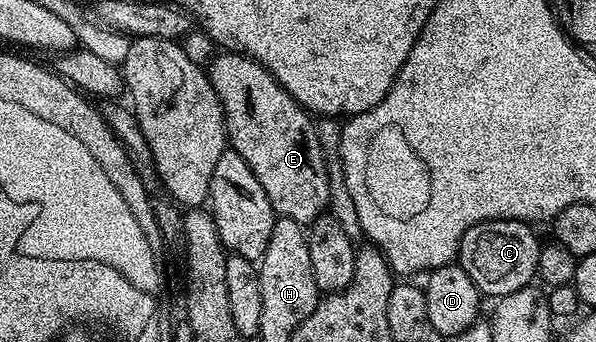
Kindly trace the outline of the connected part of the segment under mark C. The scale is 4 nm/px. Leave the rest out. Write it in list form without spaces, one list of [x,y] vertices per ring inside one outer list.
[[[481,221],[460,239],[457,264],[472,279],[479,294],[499,299],[535,280],[540,240],[525,221]]]

